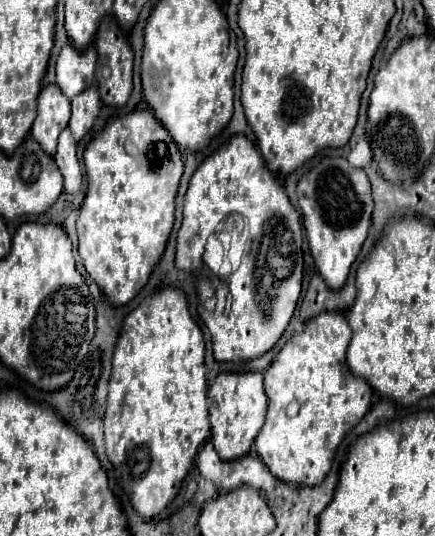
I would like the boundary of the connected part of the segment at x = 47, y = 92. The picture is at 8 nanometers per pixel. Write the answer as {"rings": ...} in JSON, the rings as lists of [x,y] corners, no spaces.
{"rings":[[[46,84],[38,96],[38,114],[32,126],[32,138],[36,138],[50,156],[54,156],[58,136],[70,120],[70,98],[58,88],[58,84]]]}

